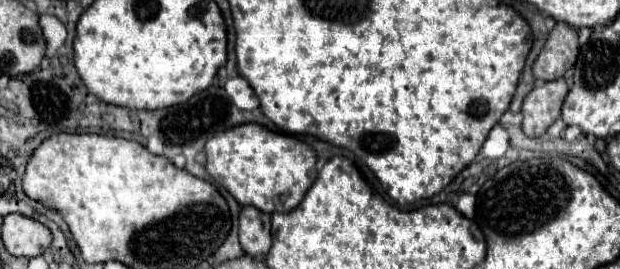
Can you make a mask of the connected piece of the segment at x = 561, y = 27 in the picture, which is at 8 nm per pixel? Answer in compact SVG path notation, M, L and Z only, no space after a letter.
M557 24L551 30L541 54L533 64L533 76L537 80L561 78L567 70L573 68L577 52L579 52L577 30L567 24Z

